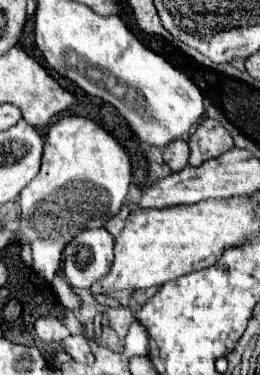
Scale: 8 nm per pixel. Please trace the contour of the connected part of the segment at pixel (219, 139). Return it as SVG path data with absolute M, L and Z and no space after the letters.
M206 117L198 125L198 129L190 135L188 145L190 145L190 161L188 161L188 165L198 167L198 165L202 165L202 163L206 163L210 159L220 157L228 149L232 149L234 139L218 121Z

